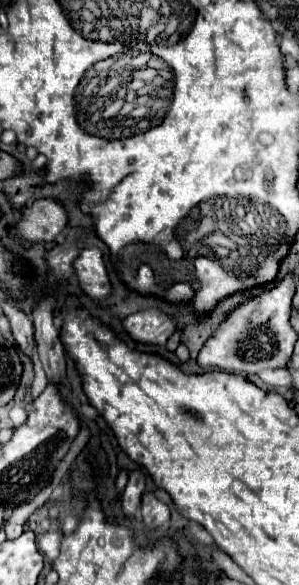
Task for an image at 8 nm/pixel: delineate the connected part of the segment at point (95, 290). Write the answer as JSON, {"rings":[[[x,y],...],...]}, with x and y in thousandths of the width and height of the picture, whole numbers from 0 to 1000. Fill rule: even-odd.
{"rings":[[[324,422],[304,426],[278,426],[251,450],[244,460],[264,474],[264,491],[311,511],[344,511],[365,504],[371,487],[365,487],[365,474],[351,463],[351,450],[338,443],[338,429]]]}

